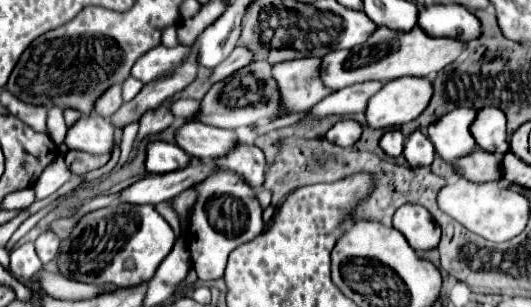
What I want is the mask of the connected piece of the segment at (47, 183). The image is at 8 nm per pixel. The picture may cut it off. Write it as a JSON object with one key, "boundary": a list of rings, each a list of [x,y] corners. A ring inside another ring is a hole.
{"boundary":[[[59,156],[57,160],[53,160],[53,162],[43,170],[43,174],[39,176],[39,180],[33,184],[33,188],[35,188],[35,198],[37,198],[37,200],[43,200],[43,198],[51,196],[51,194],[57,192],[69,178],[71,178],[71,170],[65,166],[63,156]]]}

